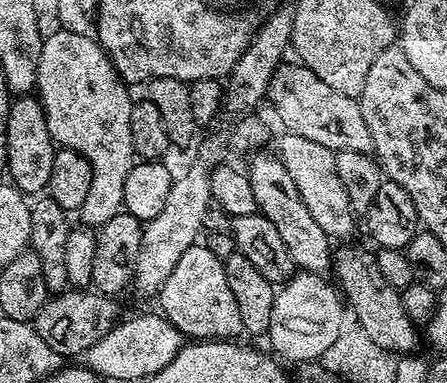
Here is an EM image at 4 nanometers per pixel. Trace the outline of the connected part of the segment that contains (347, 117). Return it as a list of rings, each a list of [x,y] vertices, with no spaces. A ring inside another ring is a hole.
[[[292,64],[278,65],[270,79],[267,101],[277,108],[280,128],[286,133],[303,135],[303,139],[312,139],[334,153],[359,151],[372,154],[371,127],[367,127],[367,119],[363,119],[360,100],[343,95],[343,91],[335,91],[335,87],[327,87],[327,83],[323,83],[323,79],[319,79],[319,75],[312,73],[306,65]]]

